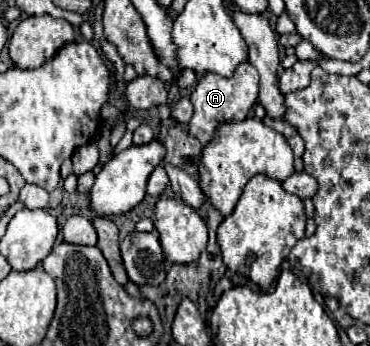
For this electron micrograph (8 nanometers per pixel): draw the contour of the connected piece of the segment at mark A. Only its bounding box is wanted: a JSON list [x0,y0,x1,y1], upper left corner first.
[190,62,258,142]

